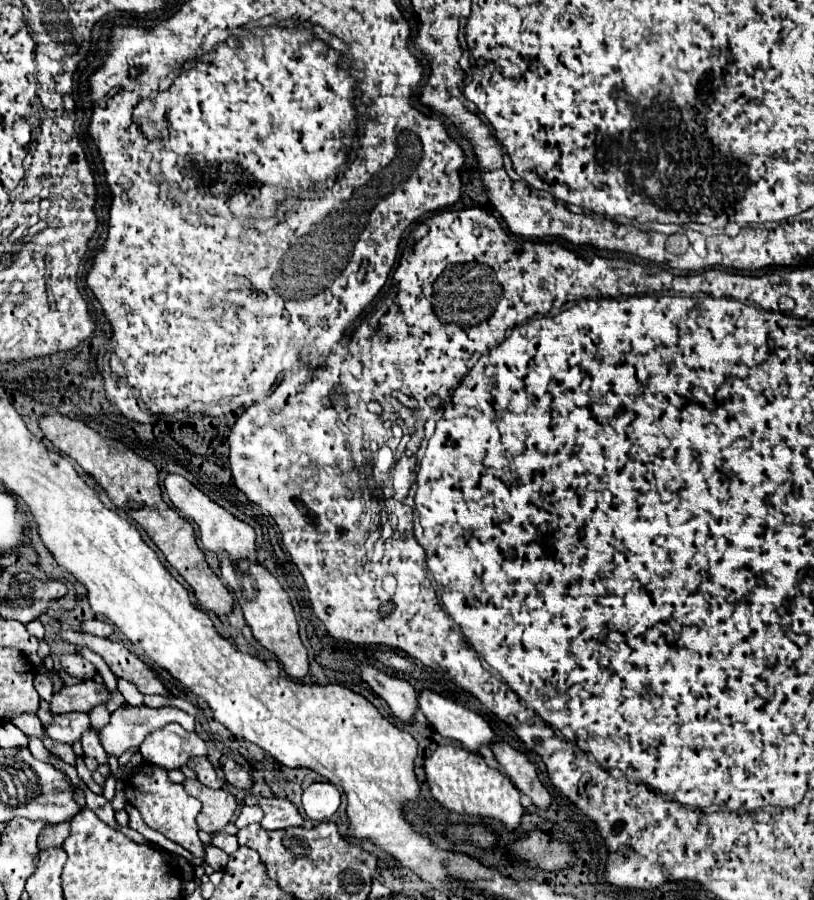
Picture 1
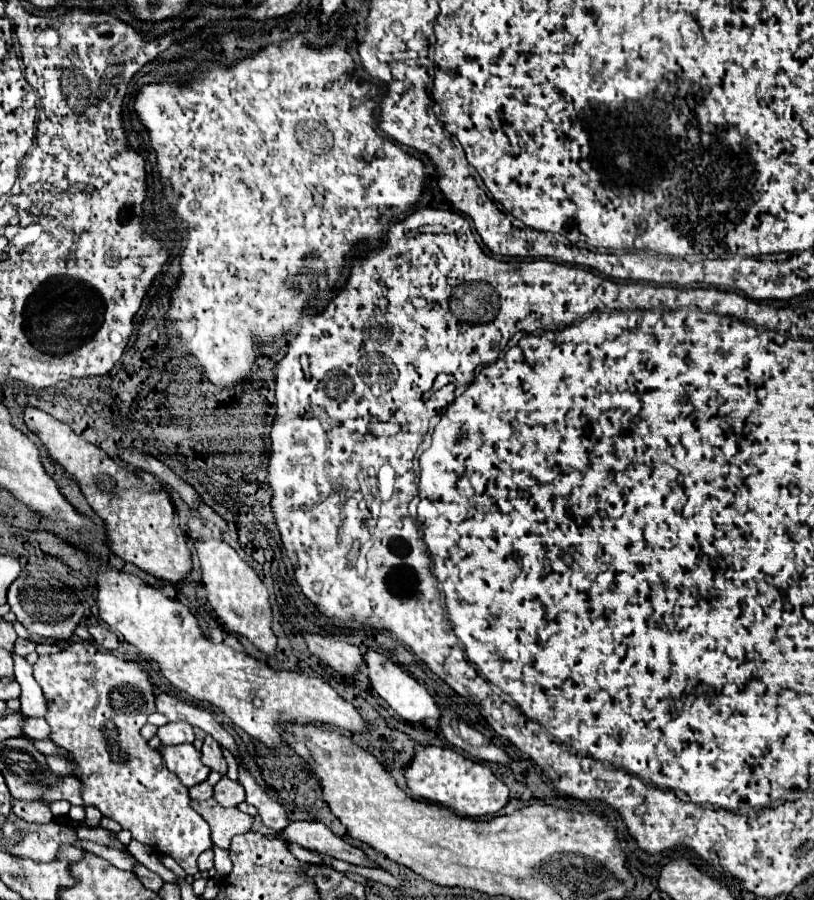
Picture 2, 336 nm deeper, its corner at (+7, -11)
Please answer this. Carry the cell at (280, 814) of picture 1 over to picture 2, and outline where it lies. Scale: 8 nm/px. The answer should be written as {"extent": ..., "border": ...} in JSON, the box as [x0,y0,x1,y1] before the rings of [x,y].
{"extent":[269,821,377,867],"border":[[[291,821],[281,833],[269,835],[283,839],[287,843],[297,843],[303,849],[331,855],[335,859],[343,859],[353,865],[365,865],[365,867],[377,867],[373,861],[365,857],[365,853],[349,843],[345,843],[341,837],[333,835],[323,823],[319,821]]]}

